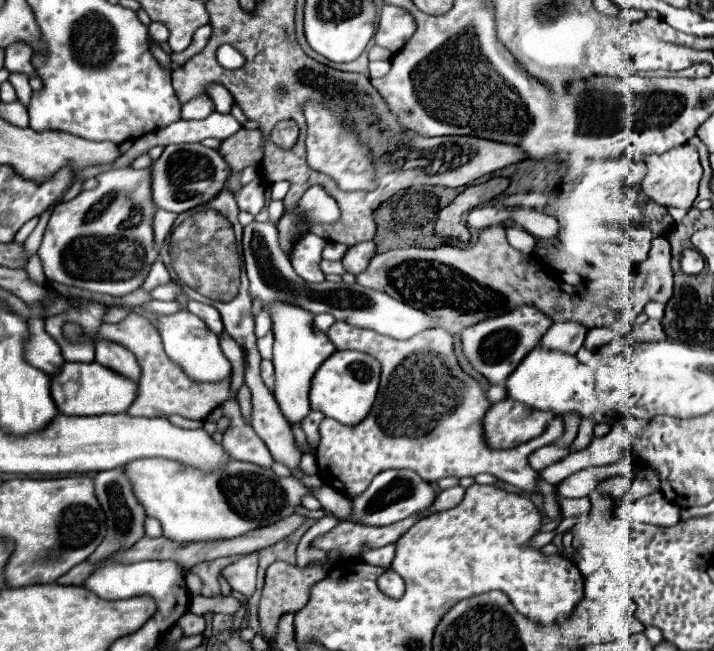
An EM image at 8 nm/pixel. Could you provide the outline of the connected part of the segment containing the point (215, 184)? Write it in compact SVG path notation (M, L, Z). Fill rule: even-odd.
M170 144L164 148L162 156L152 162L152 200L158 208L168 212L186 212L196 206L206 204L214 198L230 176L230 168L218 150L206 148L202 144Z

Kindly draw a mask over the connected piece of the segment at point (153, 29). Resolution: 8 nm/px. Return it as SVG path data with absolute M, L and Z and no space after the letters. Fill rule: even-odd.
M152 22L150 26L148 26L148 34L150 34L150 38L152 40L156 40L156 42L166 42L168 40L168 28L164 26L164 24L156 24L156 22Z

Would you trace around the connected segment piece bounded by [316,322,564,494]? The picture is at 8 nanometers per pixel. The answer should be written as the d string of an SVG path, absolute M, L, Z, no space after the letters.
M334 322L326 336L336 350L366 352L382 364L378 396L370 414L358 426L346 426L334 422L334 418L324 418L320 424L316 460L326 486L342 494L358 494L370 486L376 474L410 468L426 482L436 482L444 476L462 478L488 472L524 492L536 490L538 472L528 466L528 456L536 448L552 444L562 434L562 418L552 418L538 440L528 440L522 448L488 448L482 436L482 418L490 402L480 384L460 370L452 352L454 338L448 332L426 330L410 340L394 340L374 330Z

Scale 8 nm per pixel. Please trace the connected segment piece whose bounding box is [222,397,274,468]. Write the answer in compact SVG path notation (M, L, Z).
M230 398L222 404L222 414L230 418L230 424L223 434L222 446L232 456L232 460L252 462L262 468L270 468L274 464L274 458L262 438L244 420L236 398Z

